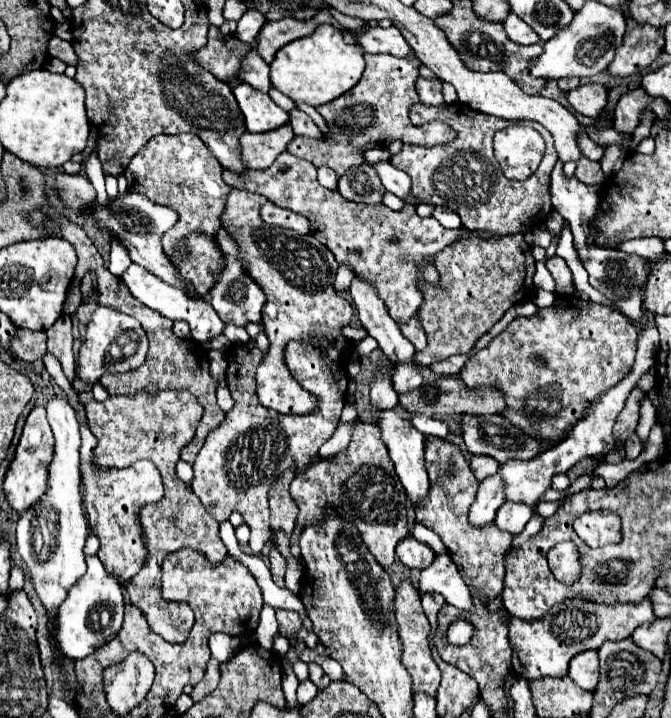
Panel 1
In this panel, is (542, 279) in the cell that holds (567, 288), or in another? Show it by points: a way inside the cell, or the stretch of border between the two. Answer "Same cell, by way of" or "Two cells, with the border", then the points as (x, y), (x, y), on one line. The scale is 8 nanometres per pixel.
Two cells, with the border (545, 262), (547, 265), (547, 269), (549, 269), (549, 273), (551, 273), (551, 275), (553, 275), (553, 279), (555, 279), (555, 294)

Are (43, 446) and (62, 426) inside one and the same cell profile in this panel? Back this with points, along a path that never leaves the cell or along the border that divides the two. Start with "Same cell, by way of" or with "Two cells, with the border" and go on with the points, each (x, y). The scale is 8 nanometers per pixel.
Two cells, with the border (20, 514), (35, 506), (35, 503), (38, 503), (39, 499), (43, 498), (48, 489), (49, 467), (55, 456), (55, 438), (46, 416), (45, 407)

